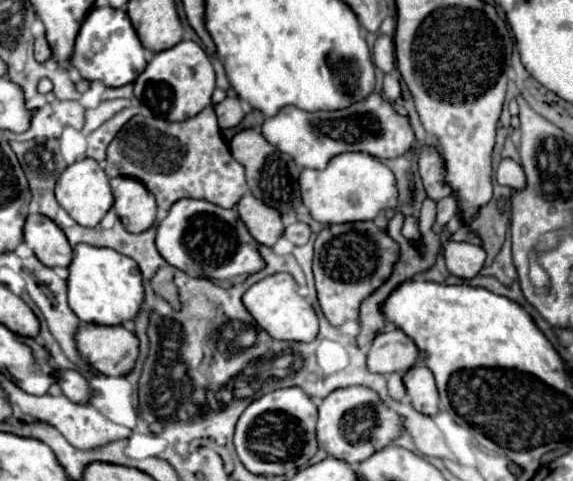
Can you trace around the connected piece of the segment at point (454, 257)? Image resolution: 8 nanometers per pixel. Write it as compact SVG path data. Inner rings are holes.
M449 228L441 232L441 242L443 242L443 256L447 262L447 270L453 272L455 276L471 280L483 268L485 250L481 246L451 240Z

